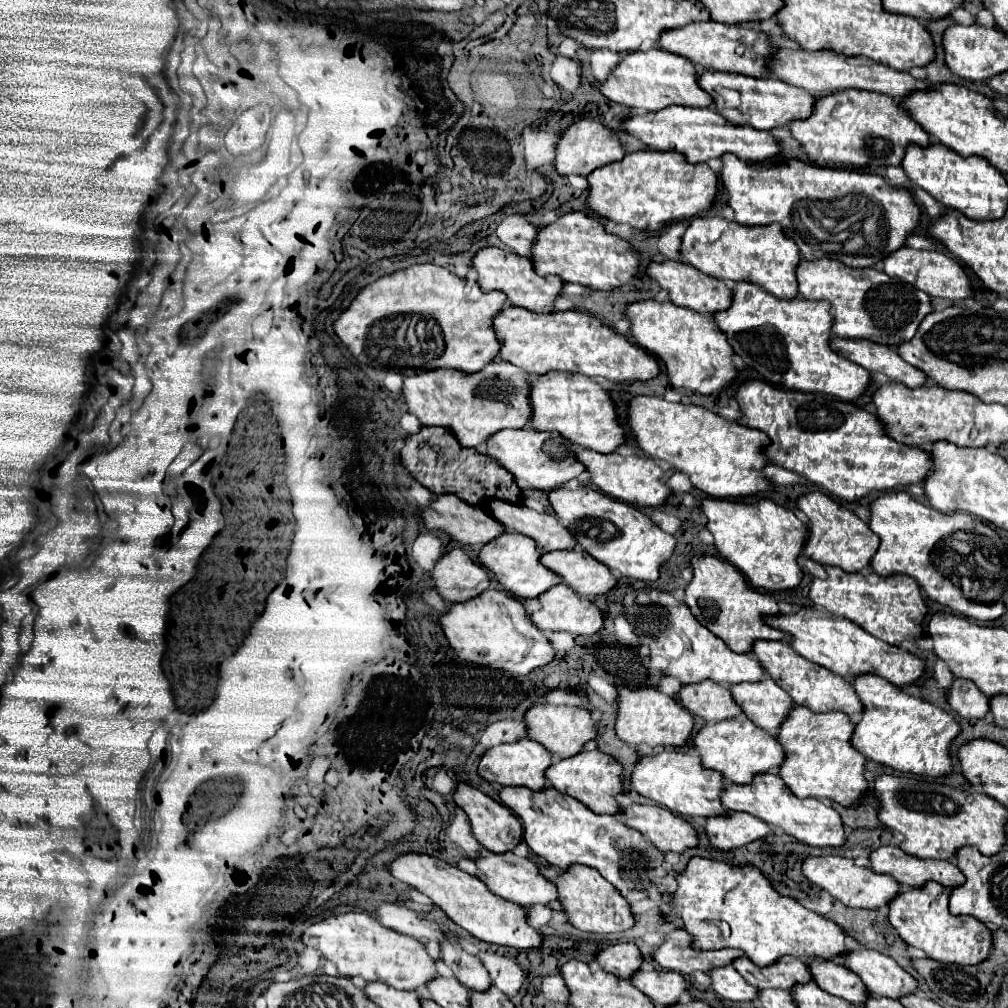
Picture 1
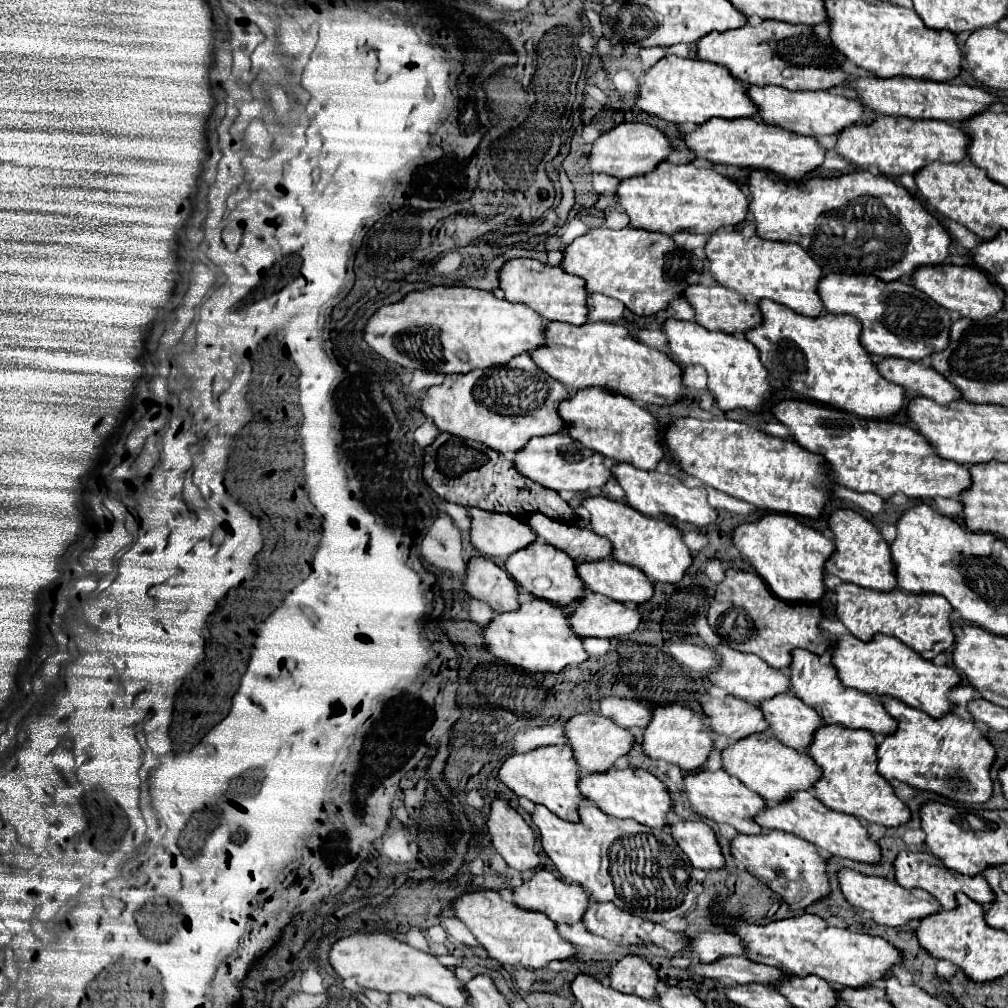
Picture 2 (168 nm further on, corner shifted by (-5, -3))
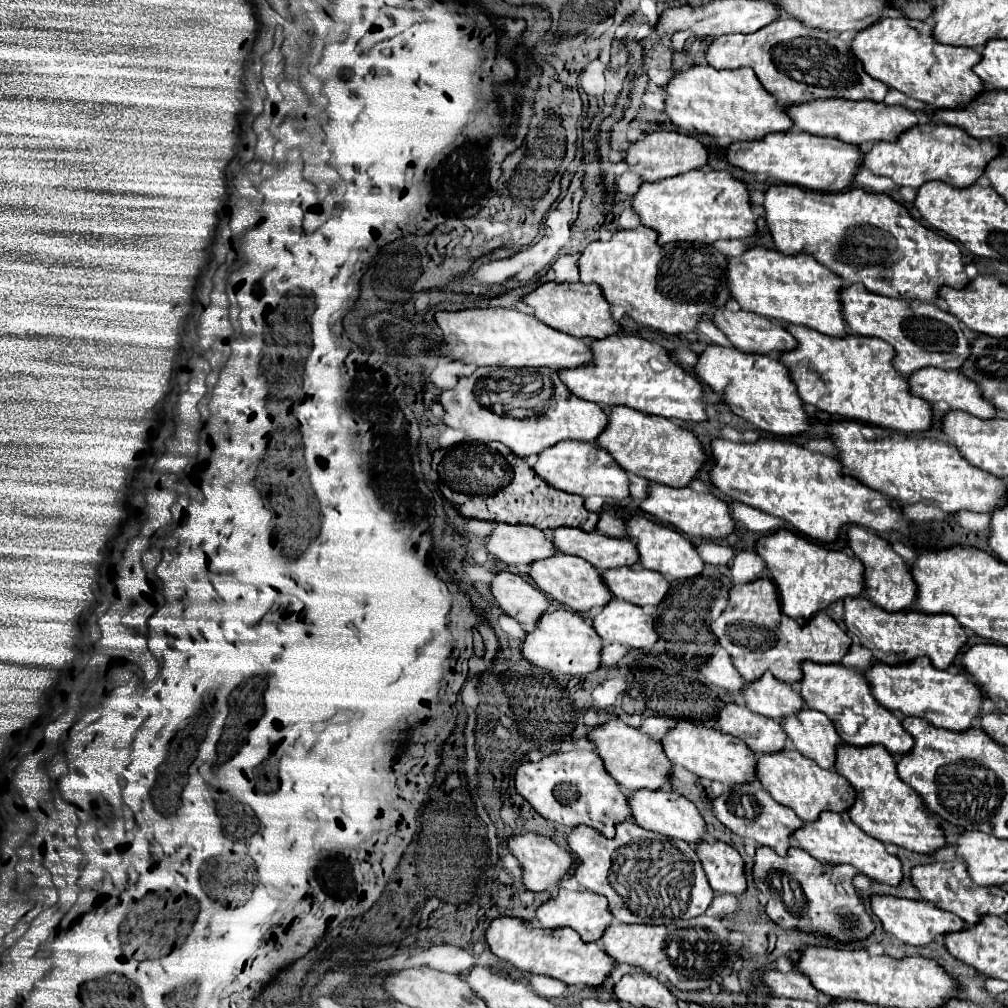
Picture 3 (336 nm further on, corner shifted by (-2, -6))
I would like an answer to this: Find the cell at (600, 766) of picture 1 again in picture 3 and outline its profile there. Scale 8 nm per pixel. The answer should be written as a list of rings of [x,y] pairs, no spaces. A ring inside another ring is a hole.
[[[638,790],[628,794],[628,806],[630,806],[630,814],[632,814],[632,822],[636,826],[642,826],[646,830],[652,832],[660,832],[668,838],[678,838],[690,844],[696,844],[698,840],[702,840],[702,832],[704,832],[704,820],[700,816],[700,812],[696,810],[696,806],[684,798],[682,794],[674,792],[674,790]]]

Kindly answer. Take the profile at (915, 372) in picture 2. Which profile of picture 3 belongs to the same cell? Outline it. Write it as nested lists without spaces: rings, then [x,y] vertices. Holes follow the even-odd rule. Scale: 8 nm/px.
[[[922,368],[906,376],[906,382],[910,392],[926,402],[946,402],[950,408],[964,410],[978,418],[998,416],[996,408],[982,398],[978,386],[956,370],[944,372],[938,368]]]

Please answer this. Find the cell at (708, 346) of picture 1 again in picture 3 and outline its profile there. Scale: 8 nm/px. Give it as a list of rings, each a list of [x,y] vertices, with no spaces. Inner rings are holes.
[[[706,344],[704,352],[694,364],[694,374],[722,396],[722,400],[736,416],[764,432],[792,436],[808,430],[808,416],[802,410],[796,386],[790,380],[788,370],[778,362],[778,358],[770,354],[746,354],[738,348]]]

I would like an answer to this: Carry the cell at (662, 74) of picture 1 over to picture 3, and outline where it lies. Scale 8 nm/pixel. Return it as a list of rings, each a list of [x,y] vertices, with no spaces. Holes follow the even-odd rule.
[[[708,64],[692,66],[676,72],[662,88],[668,94],[664,114],[682,132],[726,136],[730,140],[754,140],[770,132],[786,132],[792,128],[784,108],[770,98],[750,68],[716,70]]]

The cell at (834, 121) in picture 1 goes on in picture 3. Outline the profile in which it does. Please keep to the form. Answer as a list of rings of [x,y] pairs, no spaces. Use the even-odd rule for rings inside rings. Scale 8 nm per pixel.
[[[918,124],[904,130],[894,142],[874,142],[870,150],[862,152],[862,166],[878,176],[892,178],[896,186],[920,188],[930,180],[944,180],[956,188],[962,188],[974,184],[996,154],[996,144],[972,138],[960,128],[948,124]]]

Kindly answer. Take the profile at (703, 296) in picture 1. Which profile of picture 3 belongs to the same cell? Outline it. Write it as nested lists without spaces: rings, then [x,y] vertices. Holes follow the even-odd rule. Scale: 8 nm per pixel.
[[[718,308],[712,314],[712,322],[742,352],[778,354],[784,350],[792,350],[796,344],[796,340],[780,322],[762,318],[754,312],[732,312],[726,308]]]

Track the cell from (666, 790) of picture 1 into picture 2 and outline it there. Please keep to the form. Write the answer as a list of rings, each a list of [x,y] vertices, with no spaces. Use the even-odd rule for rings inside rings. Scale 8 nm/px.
[[[705,769],[705,771],[699,771],[699,773],[687,775],[685,777],[685,787],[687,787],[685,797],[689,799],[691,807],[699,815],[703,815],[707,819],[713,819],[717,823],[729,823],[739,833],[747,833],[747,835],[761,835],[761,833],[765,833],[765,829],[755,823],[755,817],[761,811],[767,809],[767,801],[759,793],[747,789],[737,777],[733,777],[733,775],[725,773],[725,771],[715,771],[713,773],[713,771]]]

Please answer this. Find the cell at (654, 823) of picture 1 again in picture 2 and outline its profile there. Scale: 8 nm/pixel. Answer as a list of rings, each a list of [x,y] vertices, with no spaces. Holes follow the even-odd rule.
[[[679,821],[669,825],[675,841],[697,869],[723,869],[725,857],[715,831],[703,821]]]

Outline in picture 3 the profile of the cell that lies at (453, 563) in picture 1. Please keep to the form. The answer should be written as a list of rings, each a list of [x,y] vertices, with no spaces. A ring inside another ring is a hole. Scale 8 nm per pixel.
[[[496,572],[490,592],[498,606],[524,626],[534,626],[550,606],[546,596],[534,584],[510,572]]]

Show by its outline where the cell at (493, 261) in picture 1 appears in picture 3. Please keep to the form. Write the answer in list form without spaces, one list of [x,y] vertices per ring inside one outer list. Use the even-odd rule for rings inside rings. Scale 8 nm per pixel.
[[[544,282],[534,288],[530,294],[522,296],[522,302],[534,310],[534,316],[554,330],[562,330],[566,334],[578,338],[604,338],[620,330],[620,326],[610,316],[610,304],[604,300],[598,286],[590,284],[568,284],[568,282]]]

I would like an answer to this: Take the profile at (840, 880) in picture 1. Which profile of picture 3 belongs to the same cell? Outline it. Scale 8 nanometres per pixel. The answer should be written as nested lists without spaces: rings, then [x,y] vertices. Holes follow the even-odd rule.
[[[874,894],[870,898],[870,904],[872,904],[872,912],[882,922],[882,928],[886,932],[892,932],[900,942],[910,944],[910,946],[924,946],[924,944],[932,942],[938,934],[956,932],[956,930],[962,930],[962,926],[964,926],[964,922],[956,914],[950,914],[950,912],[946,912],[938,906],[932,906],[924,900],[908,900],[908,898]]]

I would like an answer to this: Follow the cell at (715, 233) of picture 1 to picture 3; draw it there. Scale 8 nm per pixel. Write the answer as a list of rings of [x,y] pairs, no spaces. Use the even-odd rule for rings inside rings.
[[[754,246],[740,256],[728,258],[726,280],[732,298],[744,310],[782,320],[782,324],[802,324],[822,334],[848,334],[838,302],[838,290],[844,286],[844,282],[834,272],[826,270],[822,264],[810,258],[810,254],[792,256],[778,250]]]

